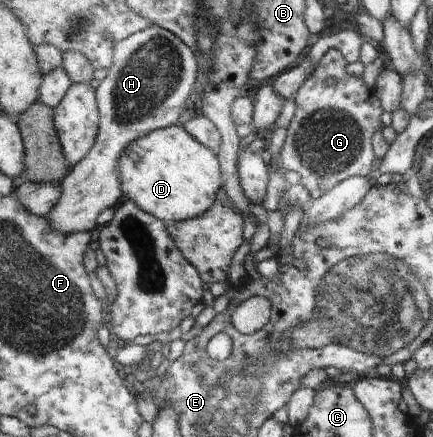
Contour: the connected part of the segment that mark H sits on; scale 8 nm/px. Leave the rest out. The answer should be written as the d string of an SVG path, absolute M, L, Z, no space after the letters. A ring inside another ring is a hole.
M153 24L117 45L112 69L95 90L101 112L97 142L88 157L61 181L61 200L46 217L53 231L62 235L93 233L100 212L115 209L124 200L119 171L122 158L135 141L180 124L186 100L198 90L199 61L176 34Z

